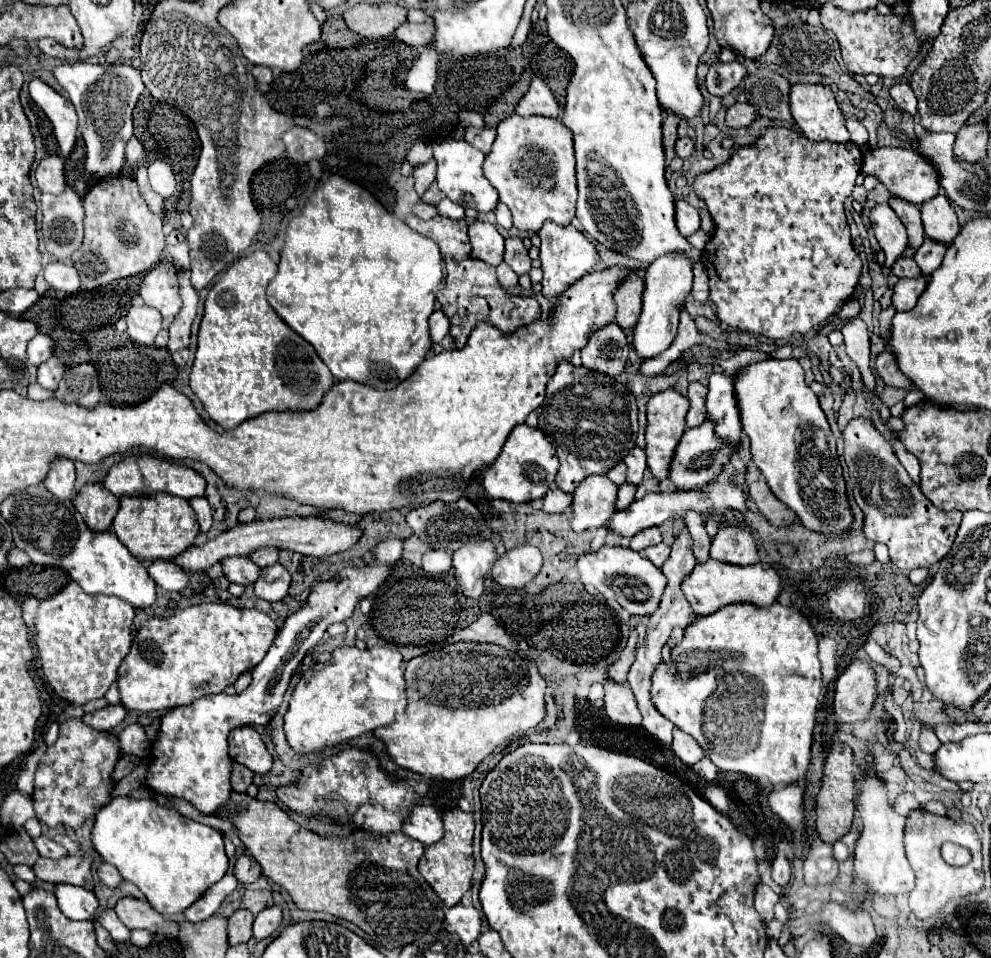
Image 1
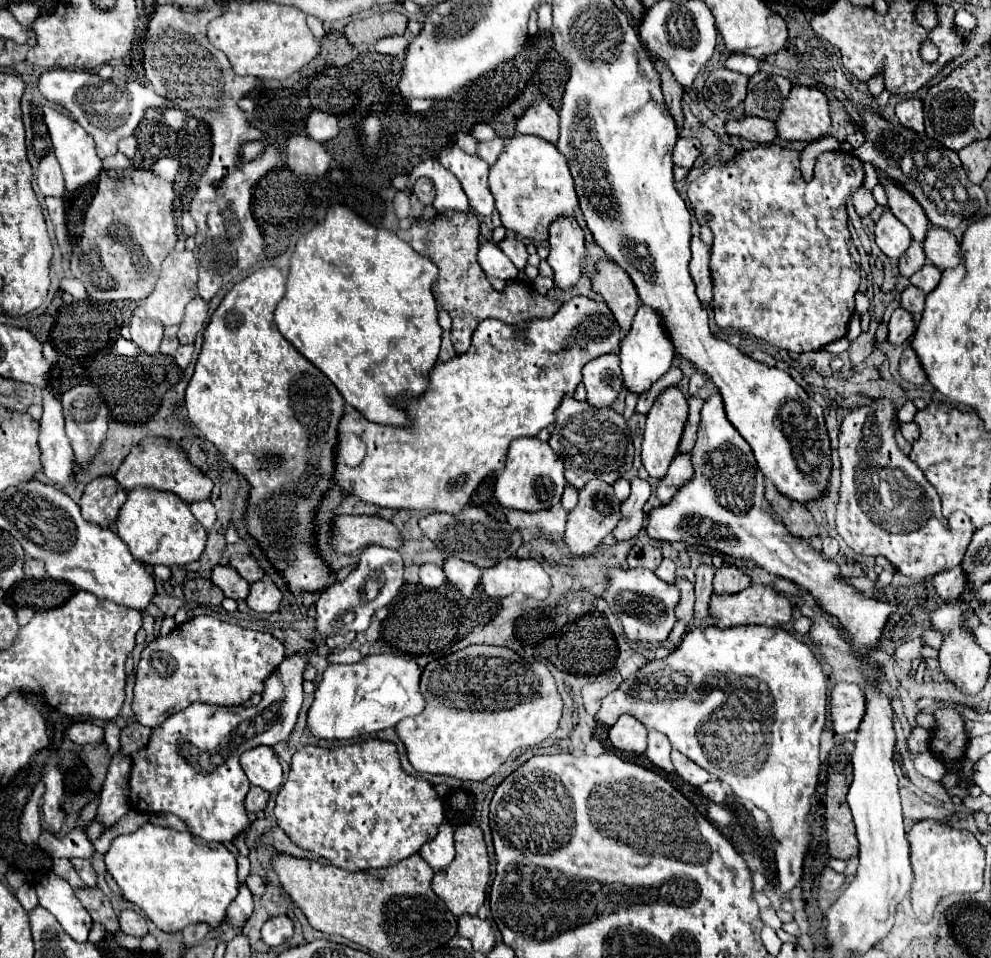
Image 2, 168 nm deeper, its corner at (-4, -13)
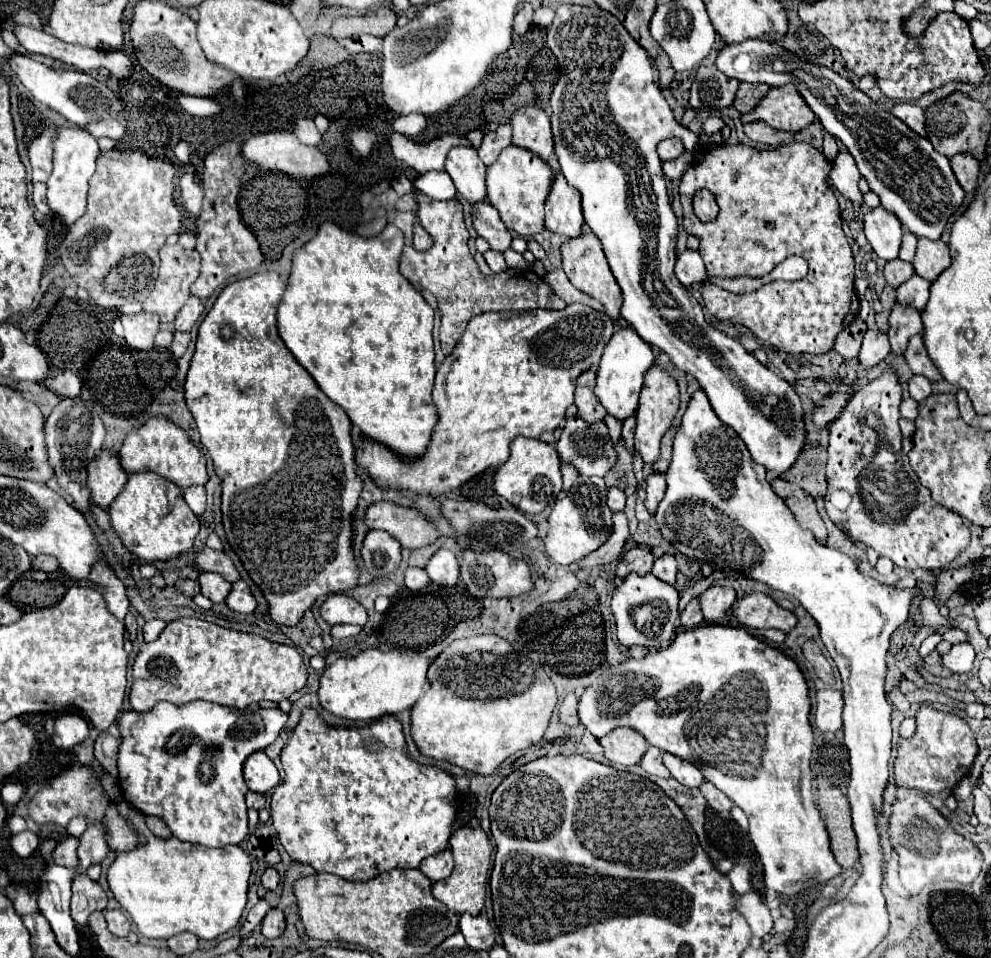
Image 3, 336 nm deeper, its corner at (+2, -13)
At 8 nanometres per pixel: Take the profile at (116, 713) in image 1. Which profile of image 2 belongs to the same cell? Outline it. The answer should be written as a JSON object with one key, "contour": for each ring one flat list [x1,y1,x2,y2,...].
{"contour":[[78,721,78,723,68,725,66,735,76,745,92,745,92,743,104,741,104,729,94,723,88,723,88,721]]}

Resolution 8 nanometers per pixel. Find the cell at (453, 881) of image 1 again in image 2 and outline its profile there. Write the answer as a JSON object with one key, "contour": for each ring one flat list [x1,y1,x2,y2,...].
{"contour":[[462,825,454,833,456,841,456,857,448,869,442,869,432,879,434,893,446,903,446,907,454,915,476,915,478,907,486,899,486,885,490,877,490,863,488,863,488,851,482,837,482,829,476,825]]}

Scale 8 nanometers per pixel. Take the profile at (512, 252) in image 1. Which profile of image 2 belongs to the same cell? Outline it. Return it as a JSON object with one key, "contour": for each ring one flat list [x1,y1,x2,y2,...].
{"contour":[[506,237,502,243,500,243,500,249,510,257,510,261,522,271,526,261,528,261,528,251,526,251,526,245,516,239,516,237]]}

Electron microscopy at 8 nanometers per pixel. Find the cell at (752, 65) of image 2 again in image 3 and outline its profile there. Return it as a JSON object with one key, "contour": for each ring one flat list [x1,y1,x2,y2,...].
{"contour":[[756,39,726,45,718,53,716,67,738,81,768,83,770,87,794,83,824,129,842,141,856,159,862,177,880,197,882,207,892,211,916,237,940,239,948,219,964,201,964,189,952,173,950,159,940,155,926,137,918,137,898,117,872,103,866,93,856,89,846,77,822,65,814,67,806,61,788,61,786,51,778,45]]}

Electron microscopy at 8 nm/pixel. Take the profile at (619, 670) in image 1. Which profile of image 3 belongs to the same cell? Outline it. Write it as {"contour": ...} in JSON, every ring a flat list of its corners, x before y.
{"contour":[[568,695,566,701,560,707,560,719,566,721,568,725,576,725,578,723,578,711,576,711,578,699,580,699,578,695]]}

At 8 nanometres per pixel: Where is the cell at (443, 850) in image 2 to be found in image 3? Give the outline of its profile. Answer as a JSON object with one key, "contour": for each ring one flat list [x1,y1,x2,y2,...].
{"contour":[[444,849,444,851,438,851,438,853,422,859,420,871,430,881,440,881,440,879,446,879,452,873,452,867,454,867,452,853,450,853,450,849]]}

